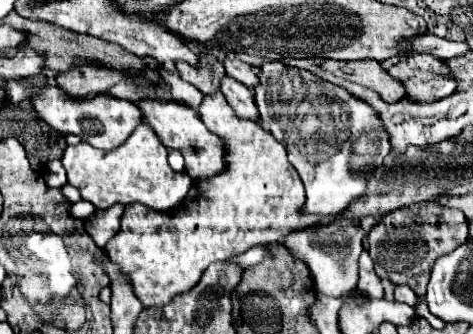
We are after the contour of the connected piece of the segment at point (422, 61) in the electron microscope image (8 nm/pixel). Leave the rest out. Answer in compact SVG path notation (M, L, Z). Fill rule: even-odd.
M428 54L400 58L386 72L402 82L406 88L406 98L414 102L436 102L456 90L456 82L450 78L444 62Z

